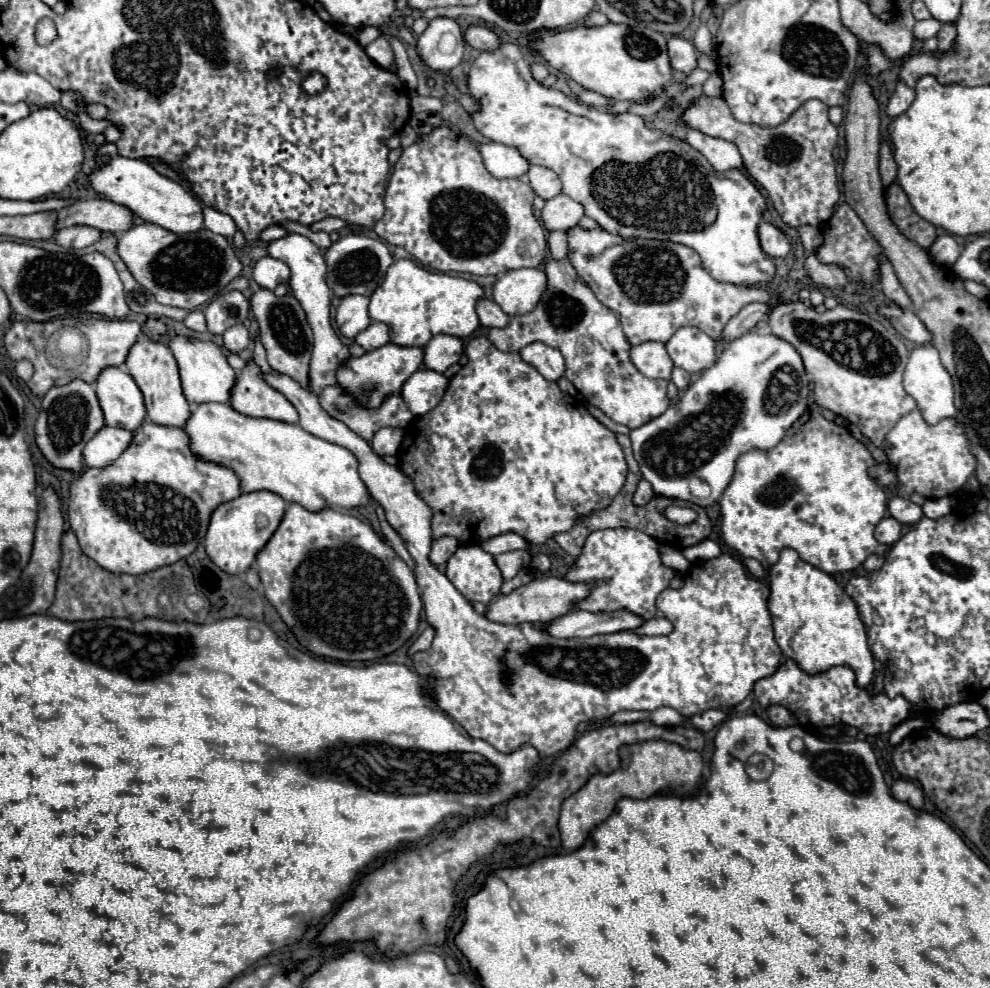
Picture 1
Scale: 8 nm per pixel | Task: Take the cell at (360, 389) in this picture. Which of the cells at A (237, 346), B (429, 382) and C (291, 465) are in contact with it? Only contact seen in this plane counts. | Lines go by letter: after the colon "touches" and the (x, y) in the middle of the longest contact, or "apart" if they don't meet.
A: apart
B: touches (408, 377)
C: apart

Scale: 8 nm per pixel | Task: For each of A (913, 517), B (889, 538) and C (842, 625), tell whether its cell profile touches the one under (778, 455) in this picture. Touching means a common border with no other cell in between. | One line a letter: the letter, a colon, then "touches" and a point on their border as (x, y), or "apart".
A: touches (886, 506)
B: touches (875, 536)
C: touches (801, 559)

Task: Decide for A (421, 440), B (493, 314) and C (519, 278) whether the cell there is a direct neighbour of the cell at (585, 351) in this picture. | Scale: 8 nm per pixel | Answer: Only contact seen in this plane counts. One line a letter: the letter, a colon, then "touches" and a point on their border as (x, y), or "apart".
A: touches (497, 347)
B: touches (501, 327)
C: touches (541, 296)

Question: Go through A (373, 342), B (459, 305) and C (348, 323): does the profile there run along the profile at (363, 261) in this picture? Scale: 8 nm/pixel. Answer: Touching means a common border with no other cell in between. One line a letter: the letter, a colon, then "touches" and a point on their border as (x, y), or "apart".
A: apart
B: touches (383, 278)
C: touches (356, 294)

